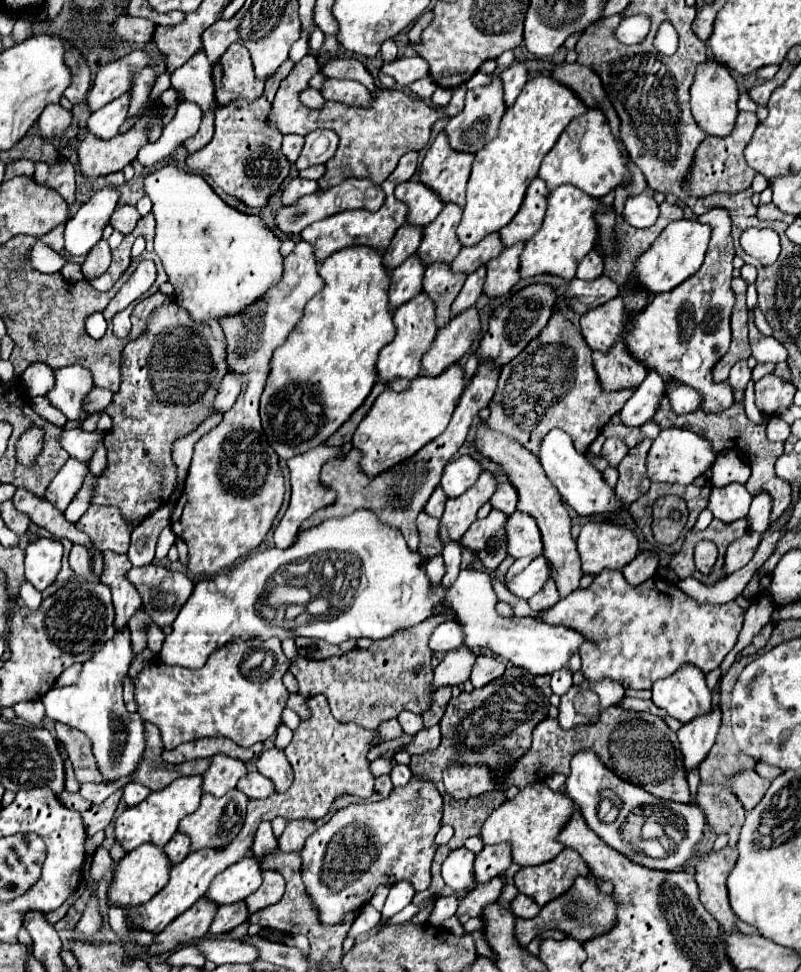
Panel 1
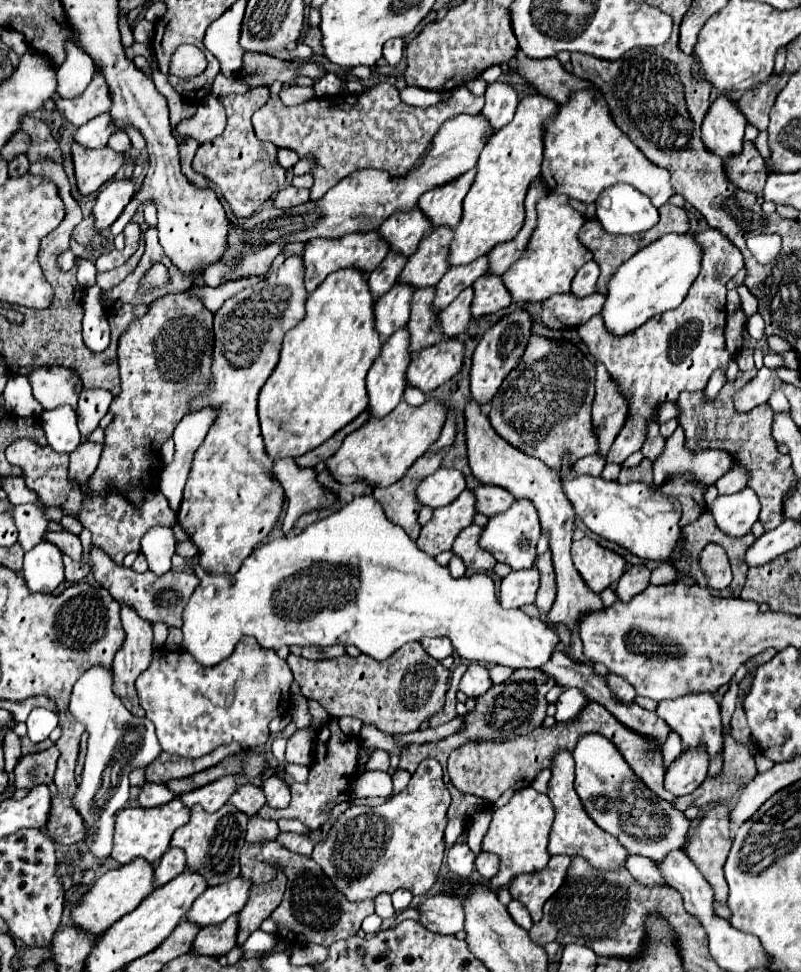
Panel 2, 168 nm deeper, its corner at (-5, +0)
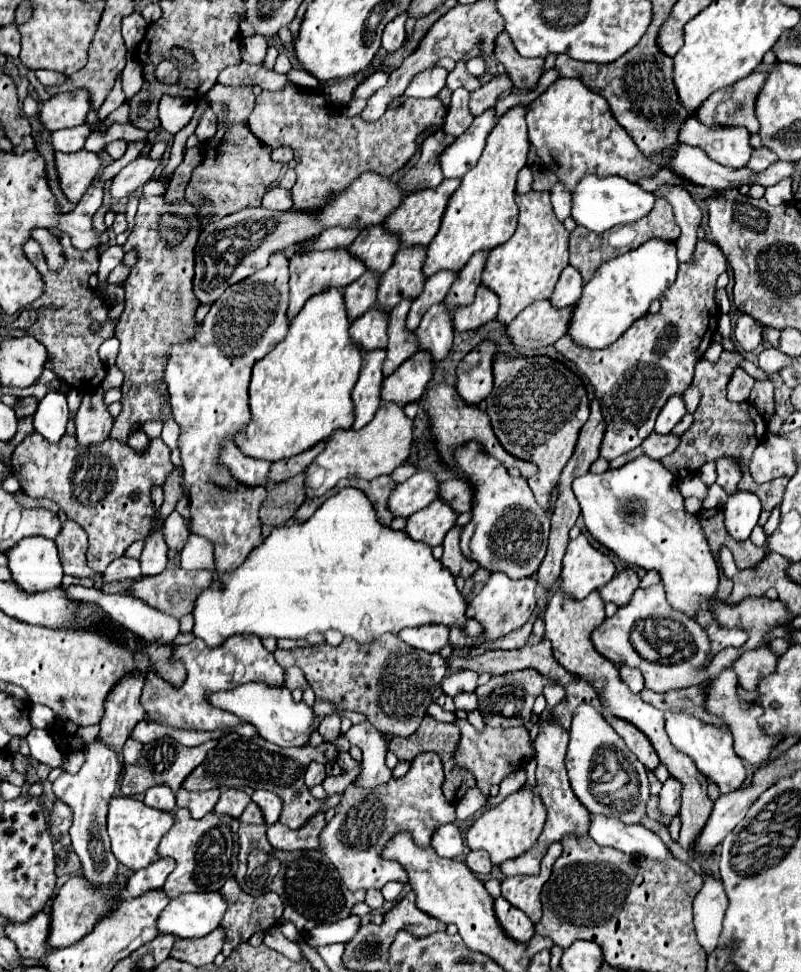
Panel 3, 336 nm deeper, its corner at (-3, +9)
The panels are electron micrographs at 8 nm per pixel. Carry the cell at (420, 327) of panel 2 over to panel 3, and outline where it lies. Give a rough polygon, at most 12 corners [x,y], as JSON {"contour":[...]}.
{"contour":[[411,298],[389,312],[385,376],[419,348],[405,326]]}

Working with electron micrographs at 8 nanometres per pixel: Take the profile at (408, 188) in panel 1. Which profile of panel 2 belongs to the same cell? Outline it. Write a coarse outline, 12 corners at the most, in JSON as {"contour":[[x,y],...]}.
{"contour":[[417,207],[391,215],[379,237],[403,257],[415,253],[431,225]]}

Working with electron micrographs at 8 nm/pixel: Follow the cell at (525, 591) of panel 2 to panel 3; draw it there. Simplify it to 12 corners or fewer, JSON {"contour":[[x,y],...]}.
{"contour":[[493,572],[469,602],[481,640],[451,628],[453,648],[473,648],[521,628],[535,610],[535,576]]}

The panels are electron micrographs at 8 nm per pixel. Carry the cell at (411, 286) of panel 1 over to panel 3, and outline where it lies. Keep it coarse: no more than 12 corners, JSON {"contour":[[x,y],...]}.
{"contour":[[367,310],[351,324],[365,350],[385,348],[389,312]]}

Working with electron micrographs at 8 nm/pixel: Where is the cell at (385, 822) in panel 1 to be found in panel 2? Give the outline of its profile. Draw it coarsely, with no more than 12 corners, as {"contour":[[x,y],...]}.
{"contour":[[423,759],[399,795],[351,805],[311,859],[349,901],[443,865],[451,795]]}

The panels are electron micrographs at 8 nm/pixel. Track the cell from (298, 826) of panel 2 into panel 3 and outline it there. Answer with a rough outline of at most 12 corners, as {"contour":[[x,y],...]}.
{"contour":[[225,734],[185,790],[265,788],[283,798],[279,822],[301,828],[317,800],[303,776],[337,748],[281,748]]}

